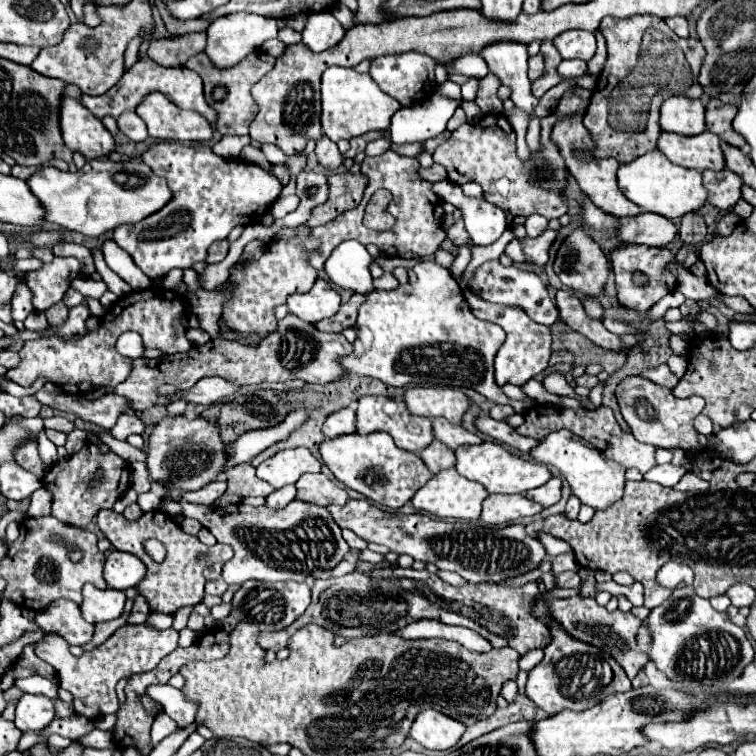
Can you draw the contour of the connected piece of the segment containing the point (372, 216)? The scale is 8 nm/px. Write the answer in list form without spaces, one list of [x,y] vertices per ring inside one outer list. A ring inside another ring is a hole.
[[[379,189],[377,193],[373,193],[371,201],[367,203],[363,223],[369,229],[377,229],[377,231],[391,229],[395,225],[395,217],[385,211],[387,205],[389,205],[389,191]]]

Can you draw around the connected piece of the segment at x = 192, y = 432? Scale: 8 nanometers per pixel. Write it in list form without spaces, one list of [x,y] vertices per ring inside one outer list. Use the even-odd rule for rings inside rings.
[[[163,417],[151,437],[149,437],[149,445],[147,445],[147,469],[151,475],[169,475],[169,477],[161,477],[161,479],[169,479],[171,481],[171,493],[175,499],[181,497],[181,489],[183,491],[195,491],[197,487],[203,487],[205,483],[215,481],[215,477],[225,471],[225,443],[219,437],[217,425],[211,421],[205,421],[203,417],[195,417],[195,419],[185,419],[181,417]]]

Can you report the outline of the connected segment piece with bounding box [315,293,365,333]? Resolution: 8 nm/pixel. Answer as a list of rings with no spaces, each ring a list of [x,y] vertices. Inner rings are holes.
[[[353,293],[351,299],[349,299],[347,303],[343,303],[333,317],[319,321],[315,327],[317,327],[319,331],[331,331],[331,333],[341,333],[341,331],[347,329],[347,327],[355,327],[357,309],[359,309],[363,303],[365,303],[365,295]]]

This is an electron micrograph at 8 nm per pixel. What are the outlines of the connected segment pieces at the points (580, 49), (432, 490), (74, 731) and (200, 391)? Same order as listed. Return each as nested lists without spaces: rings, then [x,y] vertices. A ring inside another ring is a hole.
[[[565,31],[553,39],[563,59],[589,61],[595,55],[595,35],[591,31]]]
[[[445,469],[435,473],[411,499],[411,505],[421,511],[421,513],[429,513],[441,519],[479,519],[481,513],[481,501],[487,497],[489,493],[485,491],[485,487],[481,487],[481,483],[473,483],[461,475],[457,475],[455,469]]]
[[[71,715],[65,719],[55,717],[55,721],[51,721],[43,731],[39,731],[39,735],[49,737],[51,733],[57,733],[57,735],[63,735],[69,739],[81,739],[85,733],[89,733],[93,729],[95,729],[95,725],[91,719],[81,717],[81,715]]]
[[[205,377],[189,393],[185,393],[183,399],[189,403],[199,403],[203,407],[209,407],[237,391],[239,391],[239,385],[233,385],[231,381],[223,377]]]

